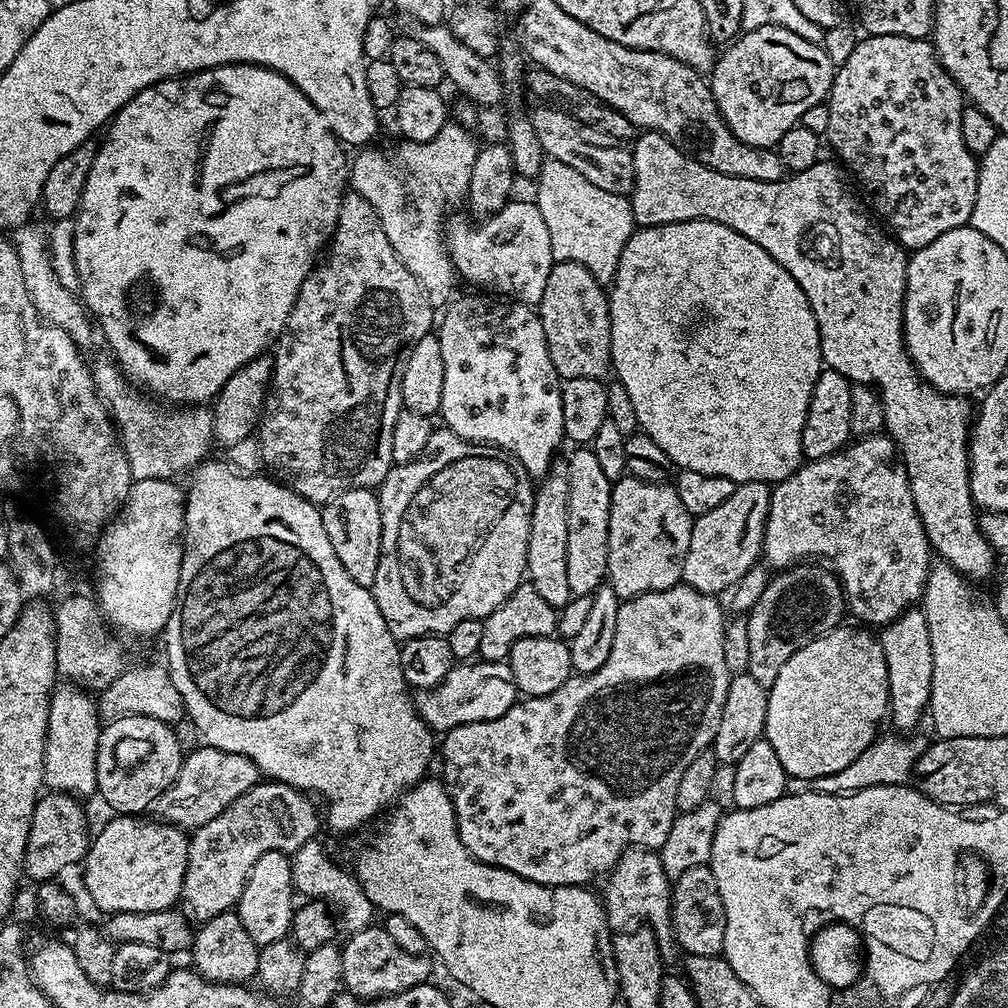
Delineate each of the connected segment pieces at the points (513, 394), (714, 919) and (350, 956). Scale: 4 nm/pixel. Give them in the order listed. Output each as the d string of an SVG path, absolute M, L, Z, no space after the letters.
M488 294L476 295L480 296L464 296L461 300L453 299L443 313L445 314L444 321L441 324L439 321L438 324L438 335L442 346L442 402L439 415L444 416L445 422L448 423L447 431L453 436L460 440L471 441L472 444L490 444L493 448L503 448L511 456L516 457L516 461L527 470L529 476L543 478L554 463L552 455L559 450L560 444L565 443L565 438L562 426L562 398L560 397L562 381L554 370L554 362L550 362L550 350L546 346L546 334L542 330L542 322L535 307L509 302L504 298L493 298Z
M707 864L688 868L681 876L675 877L672 884L672 932L676 935L677 945L687 955L719 956L723 953L724 939L726 938L726 914L722 910L718 882L714 882L714 874Z
M383 926L363 928L360 932L351 933L347 939L342 944L342 974L344 988L352 995L361 998L393 996L395 992L405 992L419 984L429 983L433 961L427 955L406 954L406 950L394 946L394 938L386 934Z

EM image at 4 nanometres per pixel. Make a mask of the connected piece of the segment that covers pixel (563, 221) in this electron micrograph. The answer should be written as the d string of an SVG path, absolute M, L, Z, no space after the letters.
M593 183L584 184L584 200L564 200L564 208L539 208L539 212L550 232L552 257L557 263L574 261L585 265L605 286L615 279L618 258L636 229L627 197L610 194Z

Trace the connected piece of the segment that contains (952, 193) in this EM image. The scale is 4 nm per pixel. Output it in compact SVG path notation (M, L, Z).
M894 34L865 35L857 39L854 54L850 54L850 58L846 58L846 62L835 69L832 90L828 94L826 103L830 110L830 126L826 133L826 140L827 143L828 140L832 143L832 148L836 151L835 159L849 173L852 171L860 179L860 184L864 187L869 202L872 203L871 211L887 225L901 248L905 250L925 248L930 246L930 242L934 242L934 238L942 238L942 234L955 228L965 227L971 221L978 182L978 160L970 150L966 150L966 142L962 142L962 110L966 107L966 97L954 82L952 75L940 65L940 59L936 57L936 49L927 39L915 40Z

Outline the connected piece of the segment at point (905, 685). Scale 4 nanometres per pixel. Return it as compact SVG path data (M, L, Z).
M913 606L908 611L903 612L897 620L883 629L884 633L879 633L878 639L882 650L886 654L886 670L888 671L888 706L890 709L890 724L892 720L893 729L901 733L908 734L908 731L919 722L925 719L926 709L929 707L932 698L932 675L934 674L934 654L930 646L930 630L924 617L923 611L919 607Z

